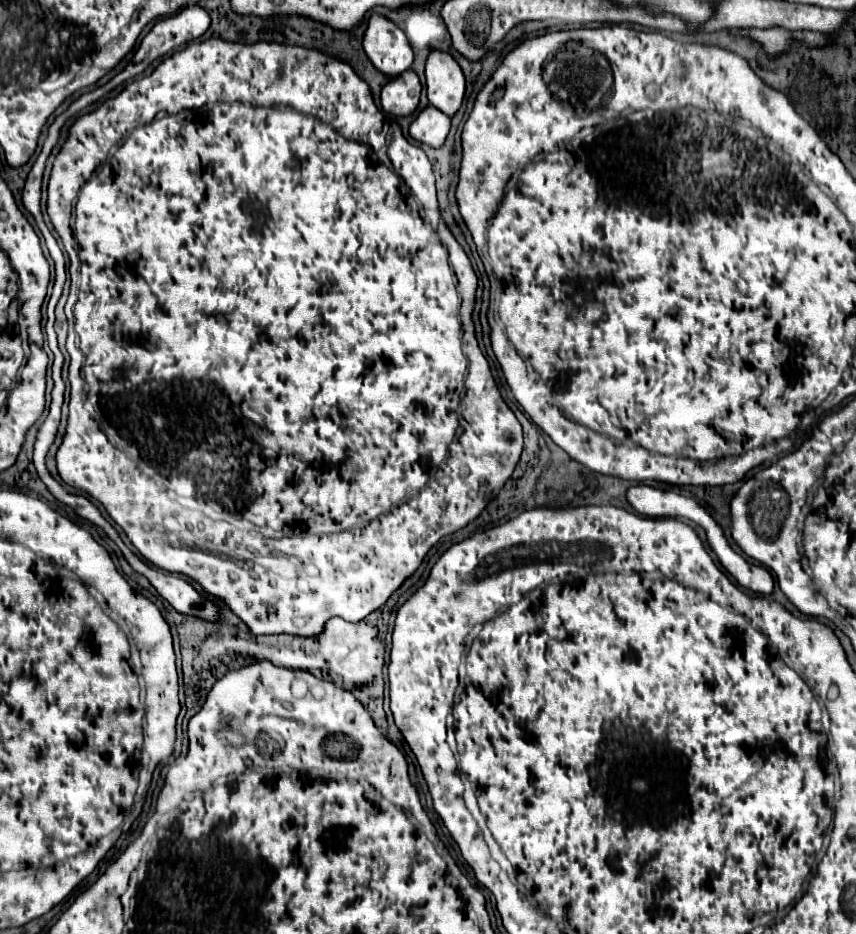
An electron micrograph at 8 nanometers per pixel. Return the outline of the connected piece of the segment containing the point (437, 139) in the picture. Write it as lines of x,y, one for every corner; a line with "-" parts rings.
428,106
410,124
410,138
430,148
440,148
450,132
450,118
440,110

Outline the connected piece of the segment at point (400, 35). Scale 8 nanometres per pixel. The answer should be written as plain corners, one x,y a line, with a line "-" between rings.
374,14
368,22
364,50
370,62
388,78
396,78
410,70
414,62
414,52
406,34
396,24
378,14

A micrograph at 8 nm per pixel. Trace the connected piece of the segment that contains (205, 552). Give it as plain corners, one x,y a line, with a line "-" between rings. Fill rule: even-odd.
212,38
206,42
190,44
190,46
182,48
180,52
176,52
174,56
162,60
148,78
128,84
118,96
106,100
94,112
88,112
74,122
60,154
54,160
54,166
52,166
52,174
50,174
50,182
48,182
46,212
50,216
52,226
56,228
70,260
78,258
77,262
80,262
79,268
71,268
70,265
68,268
71,284
64,313
68,321
66,349
72,356
68,376
71,392
68,426
66,426
64,440
56,454
58,472
60,472
62,480
66,484
70,484
72,488
88,492
96,500
100,500
104,504
106,512
112,516
112,520
118,526
122,526
122,530
126,532
130,542
140,550
140,554
148,562
152,562
154,566
158,566
166,572
190,576
192,580
196,580
208,596
218,598
224,604
228,604
228,608
240,620
246,622
246,626
252,630
252,634
256,634
256,636
260,636
260,634
318,636
324,630
326,620
330,620
332,616
340,616
346,622
360,622
364,616
378,610
390,598
390,594
410,574
416,572
416,568
420,566
426,552
442,536
448,536
448,534
464,528
474,518
478,518
478,514
486,508
486,504
498,494
498,490
504,486
504,482
512,476
512,472
520,460
520,452
522,452
522,426
516,420
514,412
502,400
500,390
490,372
488,361
476,340
472,321
474,298
476,298
476,288
478,288
476,274
465,251
462,250
462,246
441,218
439,204
436,202
434,174
432,174
432,166
430,166
426,154
422,152
422,148
410,144
402,136
400,126
388,114
382,114
374,106
368,84
362,78
358,78
358,74
346,62
334,60
318,50
282,46
282,44
272,44
272,42
238,44
238,42
226,42
226,40
-
258,106
292,106
292,110
258,108
-
368,146
372,146
372,150
388,150
388,158
392,158
392,168
384,166
-
84,380
88,382
88,404
92,408
90,410
92,416
88,416
88,410
84,410
-
194,442
204,444
204,446
196,446
196,454
188,454
188,450
192,450

